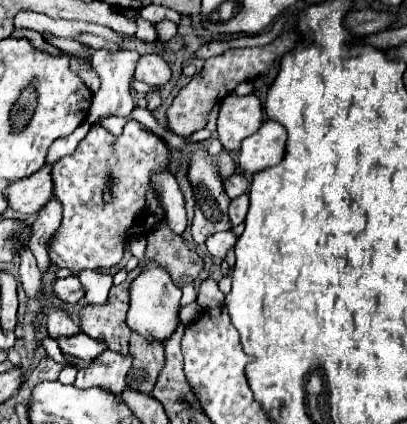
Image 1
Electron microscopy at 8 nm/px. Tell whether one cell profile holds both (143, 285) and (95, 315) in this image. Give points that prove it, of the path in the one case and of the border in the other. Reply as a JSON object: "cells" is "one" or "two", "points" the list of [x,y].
{"cells":"two","points":[[133,331],[127,323],[128,310],[130,309],[129,285],[140,275],[141,269],[145,266],[145,261]]}

